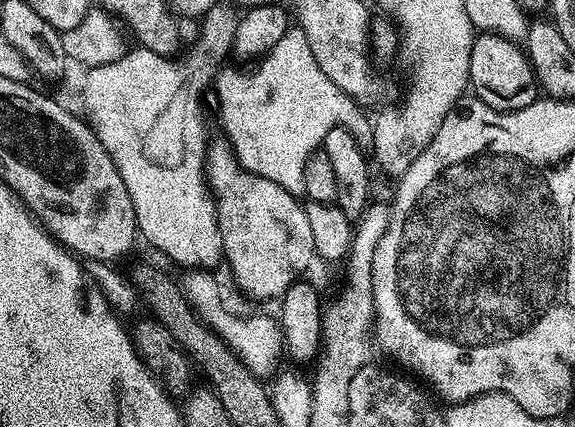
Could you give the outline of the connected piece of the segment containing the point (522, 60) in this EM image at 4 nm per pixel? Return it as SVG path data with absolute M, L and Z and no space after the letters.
M486 33L476 38L471 50L469 87L474 98L485 101L485 105L498 111L525 109L525 105L533 105L541 95L541 88L535 82L535 71L531 67L527 51L520 44L505 37Z

